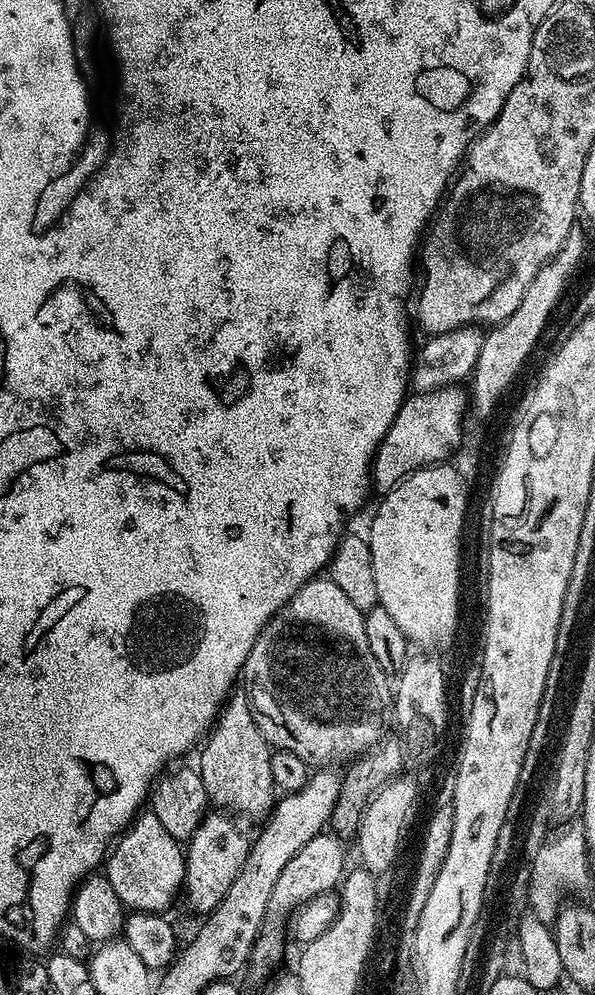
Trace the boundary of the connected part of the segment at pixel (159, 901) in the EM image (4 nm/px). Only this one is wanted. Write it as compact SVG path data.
M150 810L137 813L136 819L117 837L104 863L104 875L125 909L135 912L165 913L181 893L185 860L181 843L170 836Z

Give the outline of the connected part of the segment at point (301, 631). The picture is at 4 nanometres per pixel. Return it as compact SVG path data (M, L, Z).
M313 578L307 580L298 591L285 604L279 608L270 618L270 622L258 634L250 654L246 658L243 671L248 676L248 688L246 695L254 722L258 730L265 736L273 749L289 751L296 754L298 758L311 762L316 766L336 766L339 760L352 762L361 757L365 752L371 751L379 745L384 732L384 711L387 713L390 708L390 680L382 666L378 666L378 658L370 654L370 646L366 643L366 626L364 625L365 613L360 612L357 606L346 598L346 593L337 586L331 578Z

